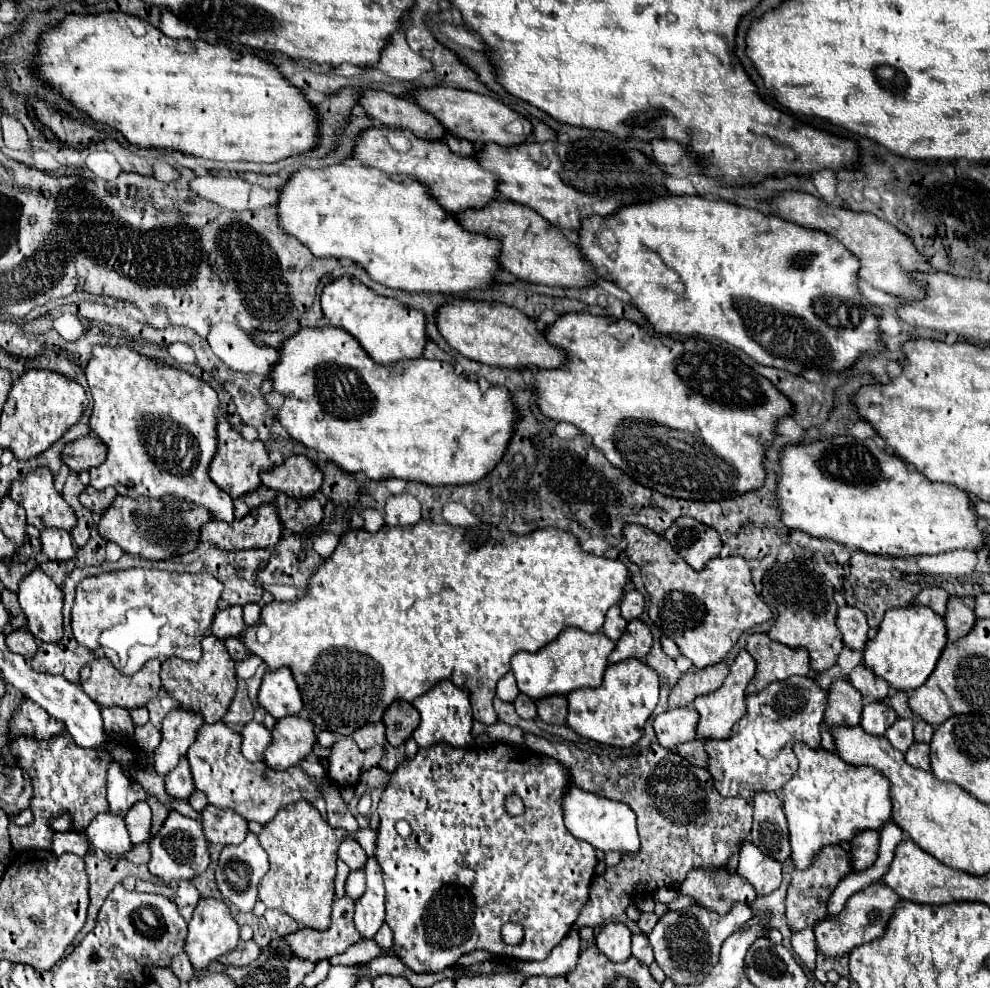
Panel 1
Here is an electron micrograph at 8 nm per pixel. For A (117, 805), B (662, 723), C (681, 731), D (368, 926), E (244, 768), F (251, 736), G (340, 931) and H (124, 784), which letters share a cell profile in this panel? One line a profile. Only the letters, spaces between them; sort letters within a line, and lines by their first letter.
A H
B C
D
E
F
G

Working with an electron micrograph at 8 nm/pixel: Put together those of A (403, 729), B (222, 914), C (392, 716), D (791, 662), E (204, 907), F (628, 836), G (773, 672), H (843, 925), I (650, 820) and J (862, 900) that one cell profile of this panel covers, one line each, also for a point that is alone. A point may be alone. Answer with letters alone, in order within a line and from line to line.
A C
B E
D G
F
H J
I

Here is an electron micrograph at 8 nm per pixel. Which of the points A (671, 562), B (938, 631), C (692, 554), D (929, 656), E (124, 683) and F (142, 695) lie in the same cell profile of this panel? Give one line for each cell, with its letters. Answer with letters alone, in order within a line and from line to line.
A
B D
C
E F

